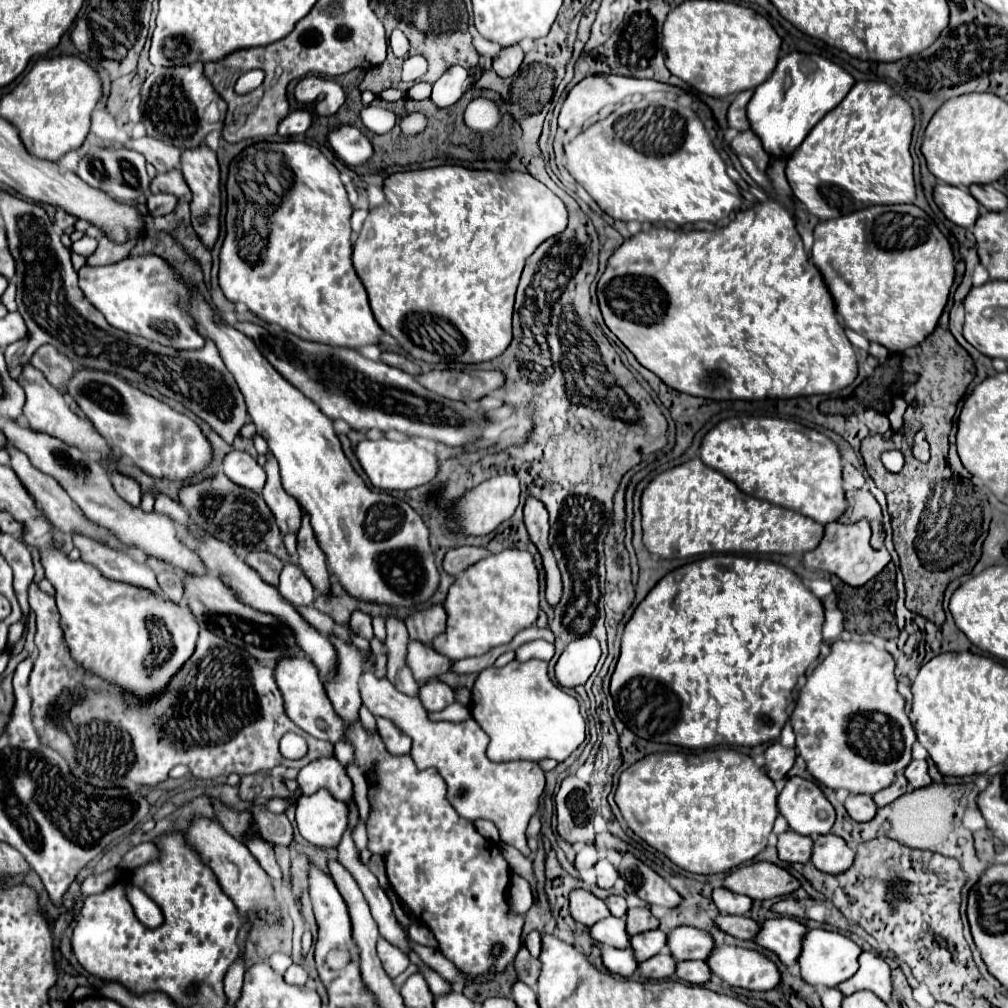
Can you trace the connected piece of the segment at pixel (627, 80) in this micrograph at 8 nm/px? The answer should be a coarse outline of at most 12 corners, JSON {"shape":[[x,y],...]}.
{"shape":[[618,75],[582,79],[566,97],[558,123],[582,127],[602,107],[660,83]]}

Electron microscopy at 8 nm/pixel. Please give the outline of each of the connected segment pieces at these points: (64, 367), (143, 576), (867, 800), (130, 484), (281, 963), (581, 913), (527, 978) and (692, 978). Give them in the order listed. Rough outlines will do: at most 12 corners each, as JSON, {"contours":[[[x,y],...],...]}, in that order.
{"contours":[[[46,345],[30,363],[52,387],[66,395],[74,375],[70,359]],[[74,535],[84,563],[106,579],[162,595],[154,571],[128,553]],[[850,795],[848,815],[858,823],[870,821],[878,811],[872,795]],[[112,471],[112,485],[126,503],[140,505],[134,479]],[[274,953],[268,959],[276,973],[284,973],[292,965],[286,953]],[[590,891],[570,893],[570,915],[590,927],[610,917],[606,903]],[[522,947],[514,959],[516,977],[536,991],[540,961]],[[704,961],[676,963],[676,977],[692,985],[710,979]]]}

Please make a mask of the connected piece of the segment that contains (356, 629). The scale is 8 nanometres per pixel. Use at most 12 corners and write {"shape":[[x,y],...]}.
{"shape":[[354,611],[348,625],[352,633],[372,641],[372,619]]}

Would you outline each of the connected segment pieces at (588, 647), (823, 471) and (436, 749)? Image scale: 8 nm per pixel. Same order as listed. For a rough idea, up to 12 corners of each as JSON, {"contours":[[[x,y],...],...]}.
{"contours":[[[580,637],[556,663],[562,687],[588,681],[600,659],[600,643]],[[732,417],[700,457],[746,495],[822,525],[848,507],[816,428]],[[372,671],[360,695],[412,739],[464,819],[490,819],[530,857],[544,771],[494,763],[474,719],[430,721],[420,699]]]}

